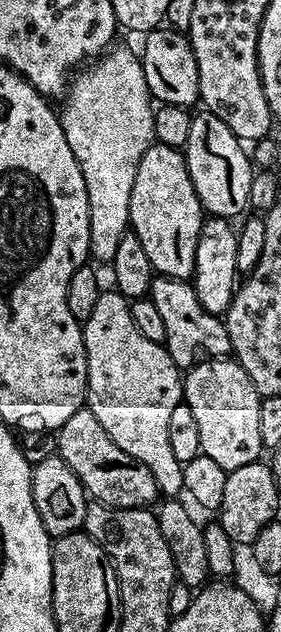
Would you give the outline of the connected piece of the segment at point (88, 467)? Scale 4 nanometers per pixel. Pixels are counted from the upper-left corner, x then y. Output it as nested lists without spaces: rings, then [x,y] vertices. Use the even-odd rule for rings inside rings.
[[[87,406],[71,414],[71,418],[63,422],[55,435],[57,455],[63,458],[63,462],[67,462],[67,466],[71,466],[71,470],[75,470],[75,478],[79,478],[86,493],[96,503],[112,508],[149,508],[158,503],[157,483],[151,470],[147,470],[143,462],[131,458],[131,454],[119,450],[119,446],[111,442],[107,430],[99,426],[99,418],[95,418]]]

